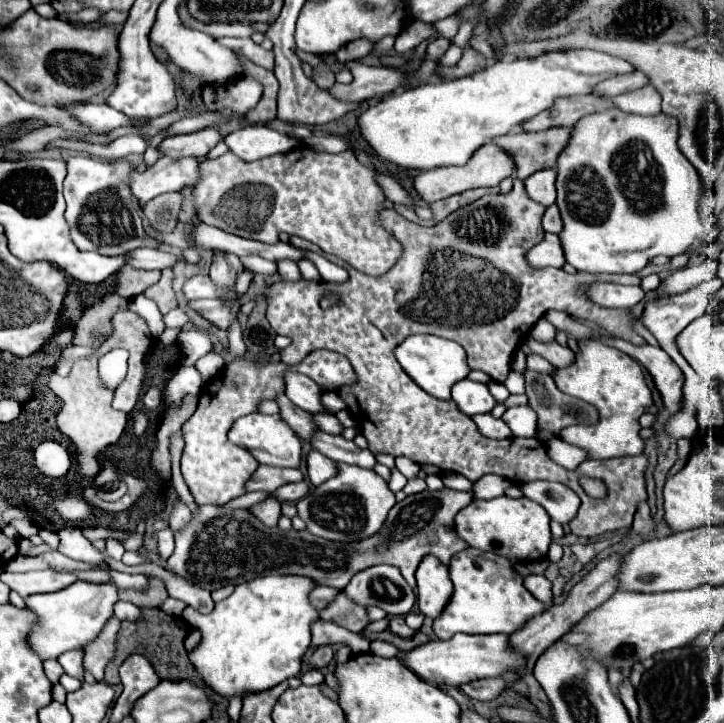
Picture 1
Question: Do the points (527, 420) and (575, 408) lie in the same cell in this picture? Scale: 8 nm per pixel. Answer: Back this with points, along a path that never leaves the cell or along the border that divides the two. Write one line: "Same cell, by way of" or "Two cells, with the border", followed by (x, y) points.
Two cells, with the border (528, 404), (529, 407), (533, 409), (533, 411), (538, 415), (537, 429), (539, 434)

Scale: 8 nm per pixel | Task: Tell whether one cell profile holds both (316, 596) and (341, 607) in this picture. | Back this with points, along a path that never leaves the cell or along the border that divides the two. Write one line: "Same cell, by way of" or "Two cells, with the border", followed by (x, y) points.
Two cells, with the border (320, 612), (323, 609), (326, 609), (326, 606), (329, 606), (330, 602), (333, 602), (334, 598), (337, 598), (342, 592)

